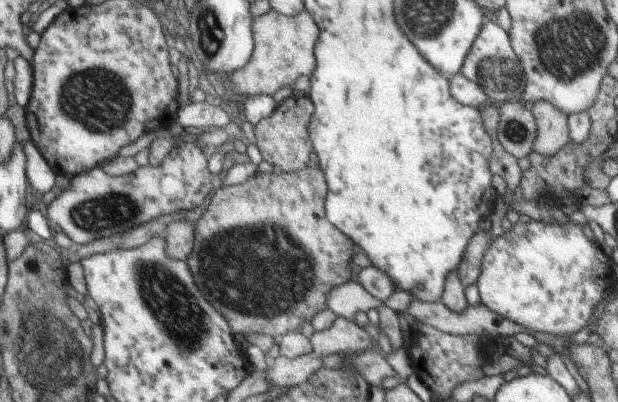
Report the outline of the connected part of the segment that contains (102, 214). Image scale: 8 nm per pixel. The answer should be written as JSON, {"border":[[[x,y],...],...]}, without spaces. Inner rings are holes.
{"border":[[[186,141],[172,148],[158,166],[138,166],[124,176],[110,176],[96,166],[71,178],[67,190],[48,205],[47,217],[56,229],[64,231],[76,245],[95,238],[121,234],[156,215],[192,209],[210,191],[210,171],[197,147]]]}

